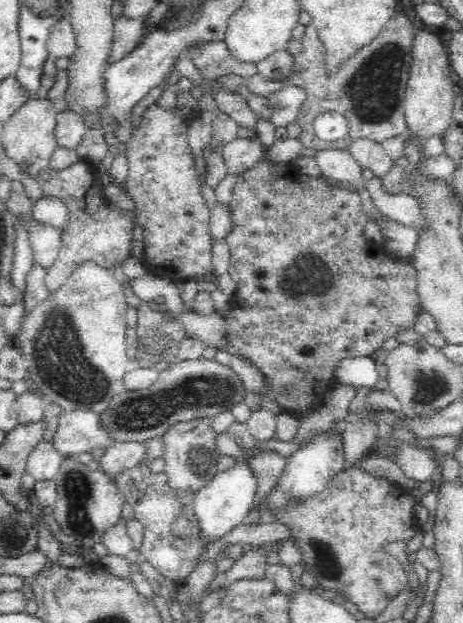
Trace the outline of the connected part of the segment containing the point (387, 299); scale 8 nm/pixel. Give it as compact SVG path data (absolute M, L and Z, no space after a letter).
M267 157L251 169L244 171L236 178L234 192L229 202L232 211L232 231L226 237L230 247L230 273L236 282L236 291L230 297L230 309L226 317L227 329L220 350L228 351L234 358L243 358L259 370L263 376L263 398L278 406L280 412L295 416L309 416L316 404L336 382L335 371L340 362L346 358L367 357L383 348L388 338L395 338L400 330L413 329L414 322L420 318L423 308L417 293L416 269L412 262L392 259L381 251L377 243L365 238L365 226L370 214L362 207L362 198L356 192L328 185L321 177L302 174L294 162L276 164Z

